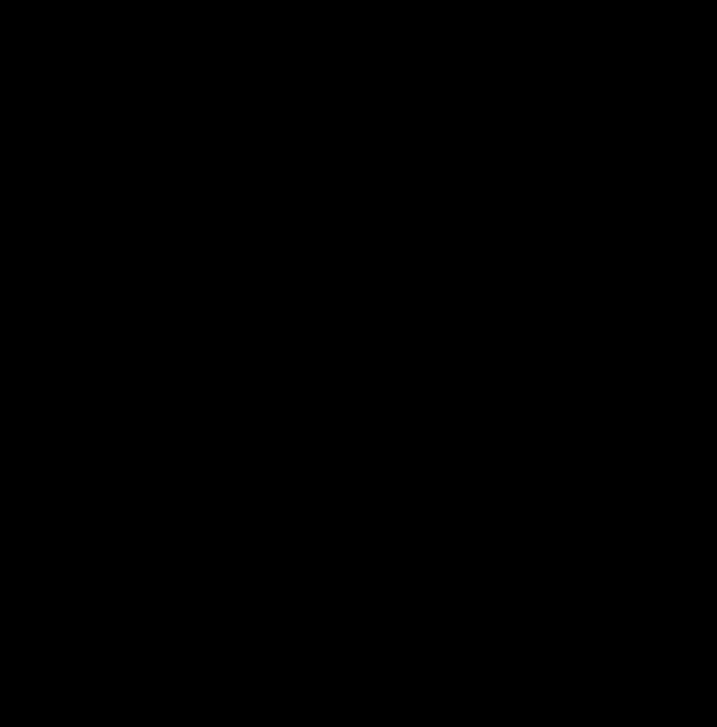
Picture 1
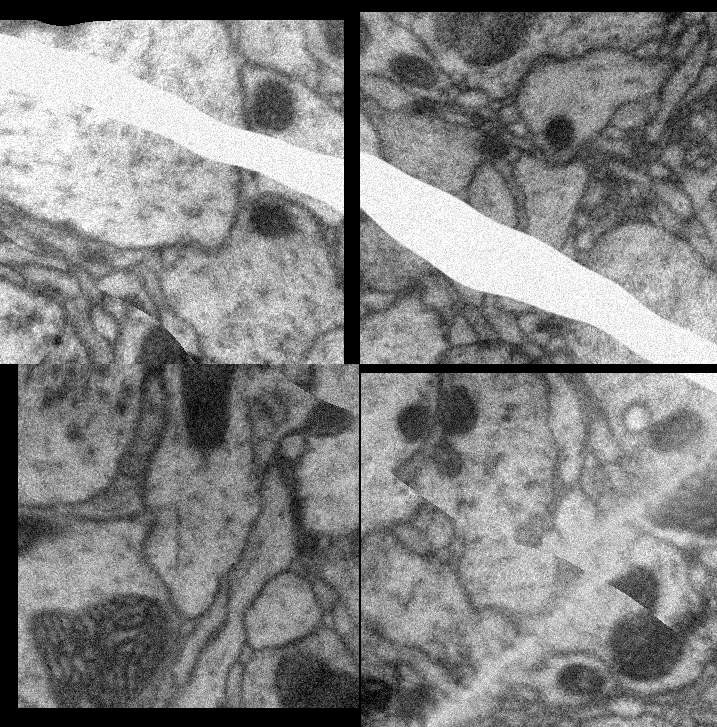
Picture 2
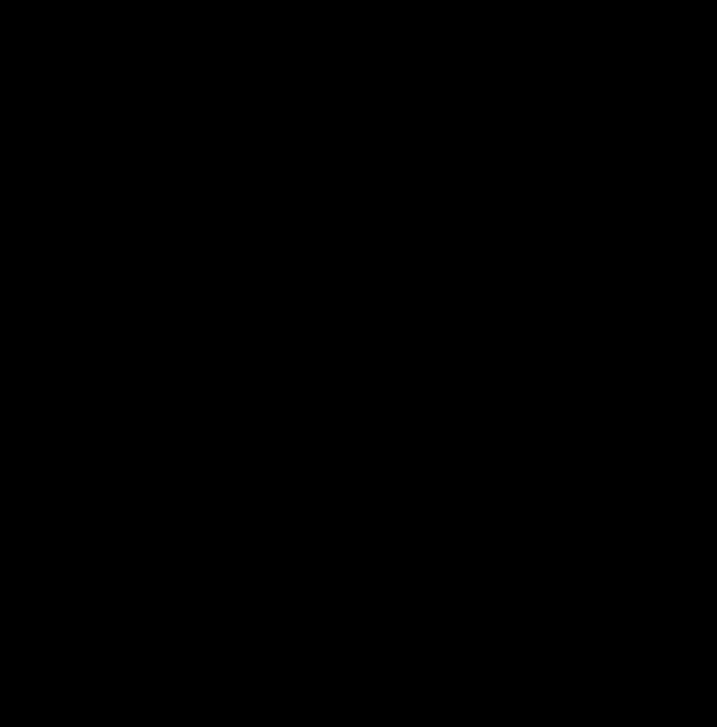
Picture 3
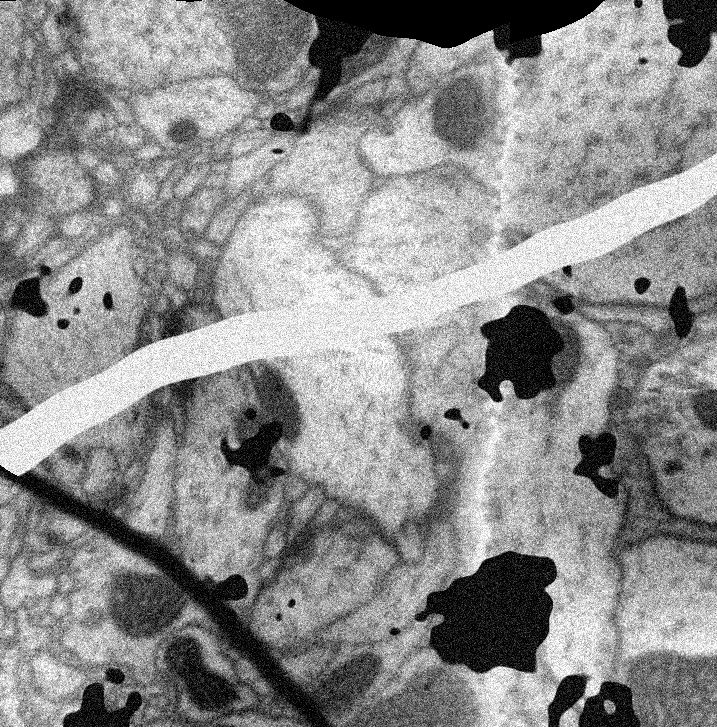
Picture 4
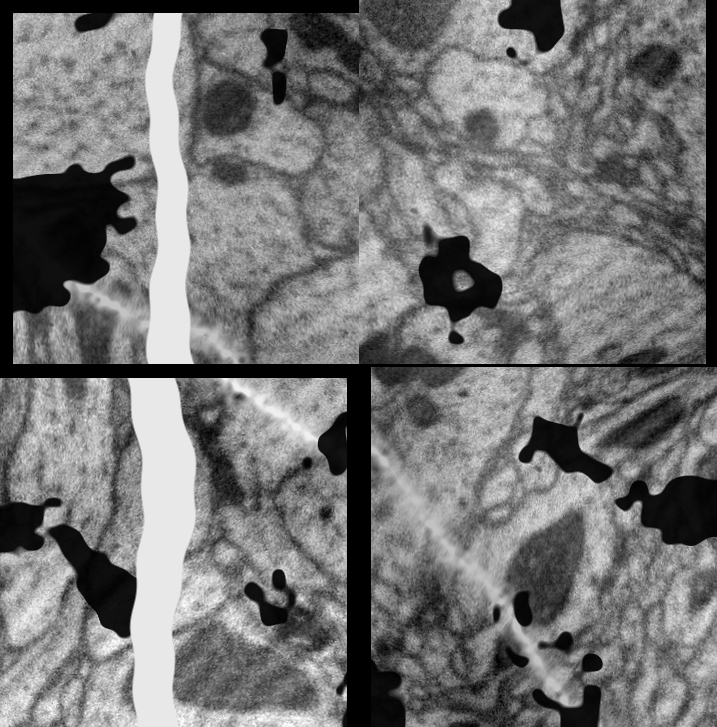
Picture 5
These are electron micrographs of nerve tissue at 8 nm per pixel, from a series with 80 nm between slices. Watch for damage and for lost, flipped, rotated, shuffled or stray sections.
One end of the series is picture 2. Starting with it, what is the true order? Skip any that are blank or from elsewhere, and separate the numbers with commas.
2, 5, 4

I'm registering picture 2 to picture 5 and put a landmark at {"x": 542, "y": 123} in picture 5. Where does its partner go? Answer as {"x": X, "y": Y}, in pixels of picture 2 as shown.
{"x": 626, "y": 104}

